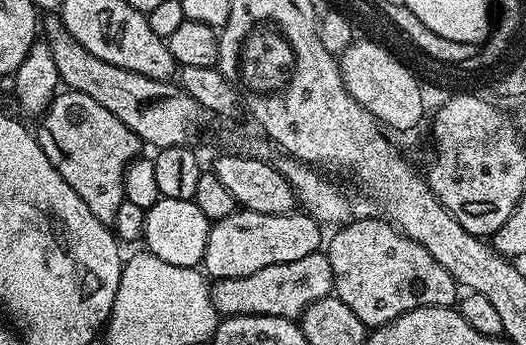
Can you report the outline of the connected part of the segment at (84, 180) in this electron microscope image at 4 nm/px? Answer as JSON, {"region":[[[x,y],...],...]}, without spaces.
{"region":[[[73,89],[57,92],[38,124],[40,129],[35,130],[36,140],[42,151],[46,151],[46,159],[50,159],[58,175],[78,191],[78,199],[90,207],[94,219],[111,226],[114,215],[118,215],[118,207],[125,201],[124,176],[128,164],[142,153],[140,137],[134,135],[122,119],[110,115],[102,103]]]}

